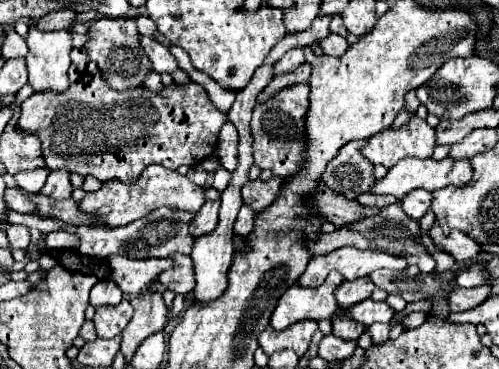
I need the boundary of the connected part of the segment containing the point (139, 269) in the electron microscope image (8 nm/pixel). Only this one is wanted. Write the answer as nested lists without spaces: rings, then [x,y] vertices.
[[[110,256],[104,260],[110,268],[110,278],[120,286],[126,294],[138,294],[146,286],[150,286],[156,276],[172,266],[170,258],[148,258],[148,260],[132,260],[124,256]]]

